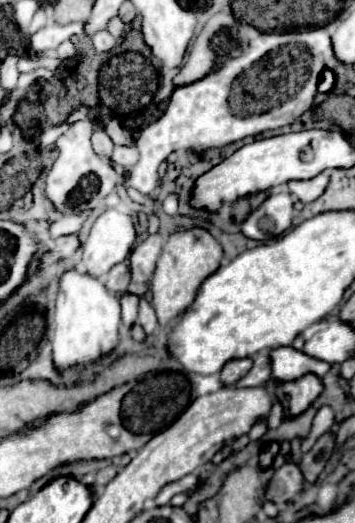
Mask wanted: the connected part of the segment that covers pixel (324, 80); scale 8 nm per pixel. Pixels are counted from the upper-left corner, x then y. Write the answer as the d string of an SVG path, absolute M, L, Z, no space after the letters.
M325 69L325 71L321 73L319 91L321 91L321 93L329 93L329 91L333 89L333 85L335 85L335 75L333 75L333 71L331 71L331 69Z

